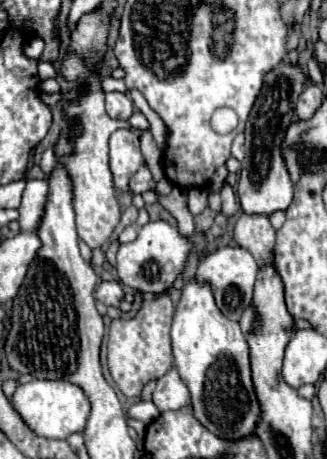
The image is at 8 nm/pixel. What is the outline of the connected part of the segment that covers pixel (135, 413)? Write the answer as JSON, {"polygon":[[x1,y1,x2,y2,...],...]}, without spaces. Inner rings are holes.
{"polygon":[[136,401,130,409,128,409,128,419,138,419,144,423,154,421,160,415,160,411,156,409,156,405,152,401]]}

